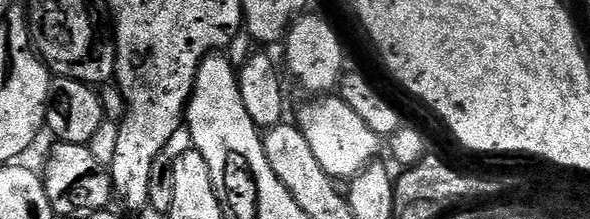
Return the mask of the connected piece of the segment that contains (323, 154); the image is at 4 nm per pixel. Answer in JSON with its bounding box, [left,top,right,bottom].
[295,94,383,182]

